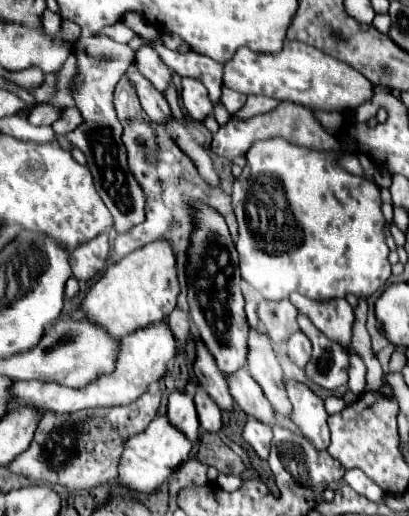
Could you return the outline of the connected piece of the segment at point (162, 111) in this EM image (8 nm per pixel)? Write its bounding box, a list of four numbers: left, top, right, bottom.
[129,71,173,125]

